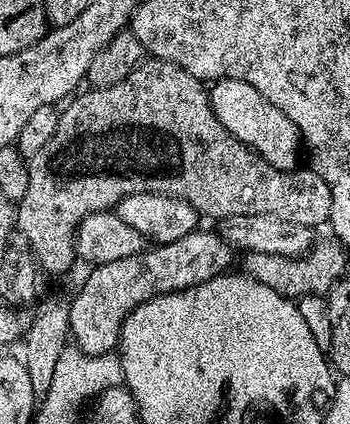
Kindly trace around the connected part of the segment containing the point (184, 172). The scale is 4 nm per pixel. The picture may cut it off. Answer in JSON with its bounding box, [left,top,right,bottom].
[16,57,332,275]

